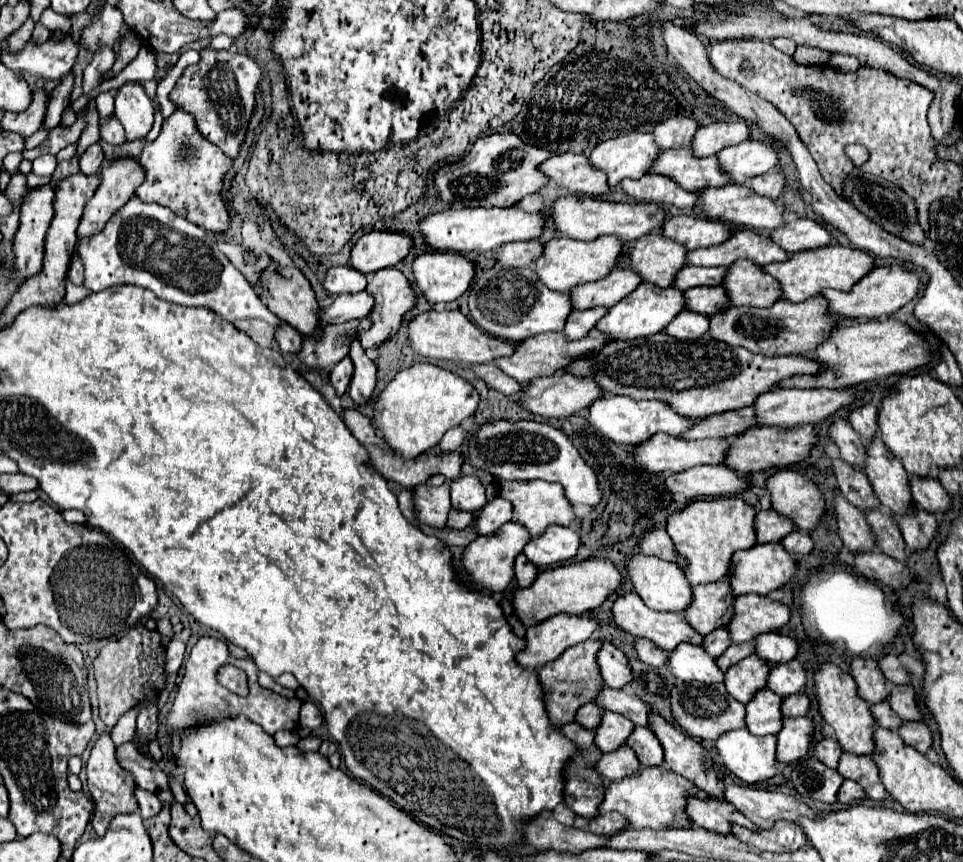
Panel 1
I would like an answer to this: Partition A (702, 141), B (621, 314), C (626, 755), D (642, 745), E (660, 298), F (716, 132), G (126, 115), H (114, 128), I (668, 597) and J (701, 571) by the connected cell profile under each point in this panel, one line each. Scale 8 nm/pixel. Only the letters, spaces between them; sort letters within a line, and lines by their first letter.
A F
B E
C
D
G
H
I
J

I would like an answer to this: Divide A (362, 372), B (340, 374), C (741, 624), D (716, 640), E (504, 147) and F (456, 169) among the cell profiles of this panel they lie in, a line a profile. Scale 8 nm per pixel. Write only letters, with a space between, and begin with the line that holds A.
A
B
C
D
E F

